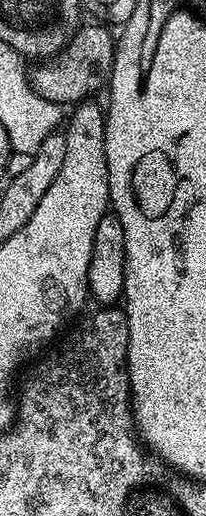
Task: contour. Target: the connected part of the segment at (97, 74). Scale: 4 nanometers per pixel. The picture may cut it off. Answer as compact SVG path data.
M103 23L84 24L79 32L71 38L69 44L63 46L50 59L38 62L36 69L30 70L31 85L45 99L57 103L61 107L74 107L80 102L94 98L99 88L106 86L111 80L111 68L115 62L116 34L110 33Z

